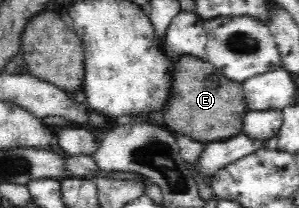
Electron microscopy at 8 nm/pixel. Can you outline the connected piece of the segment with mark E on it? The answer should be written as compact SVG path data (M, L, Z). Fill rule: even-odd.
M180 55L173 62L171 94L163 113L165 127L173 134L184 135L203 146L240 134L247 104L242 83L224 76L213 64L192 55Z

